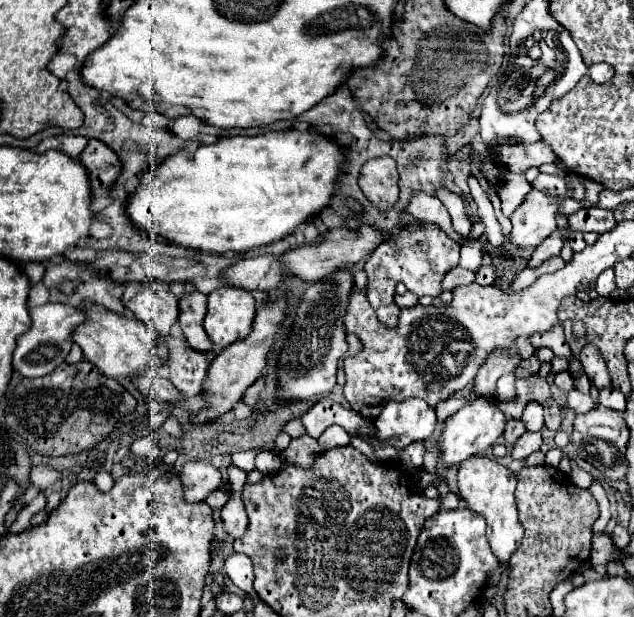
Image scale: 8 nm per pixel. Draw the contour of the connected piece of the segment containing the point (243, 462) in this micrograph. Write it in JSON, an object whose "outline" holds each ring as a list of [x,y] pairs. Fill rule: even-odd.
{"outline":[[[272,445],[272,447],[258,447],[258,449],[234,453],[234,455],[232,455],[232,461],[234,461],[240,469],[244,469],[244,471],[248,473],[248,471],[254,469],[254,459],[256,459],[256,455],[260,455],[262,451],[270,451],[270,453],[274,453],[274,455],[282,455],[282,451],[276,451],[276,447]]]}

